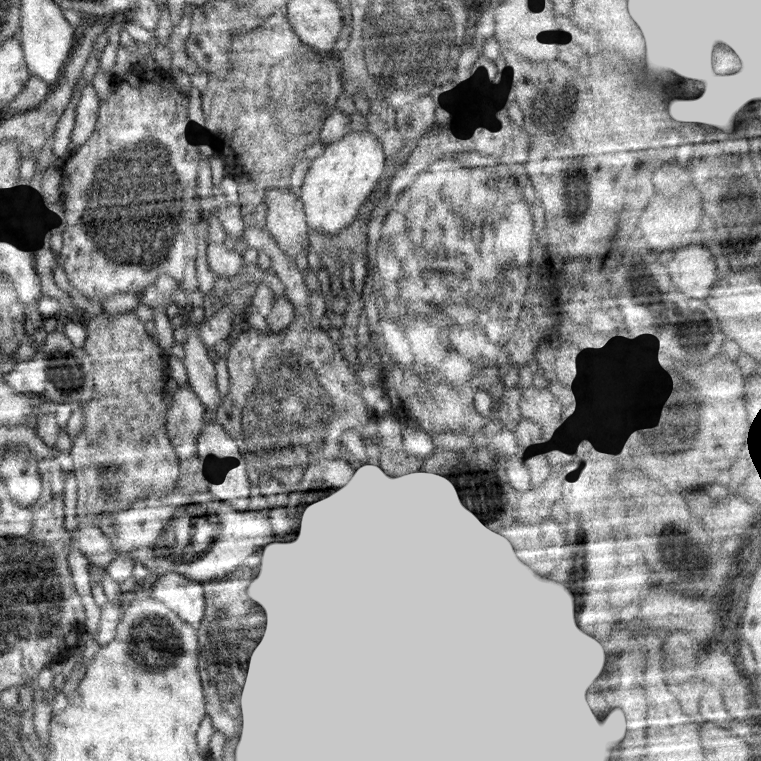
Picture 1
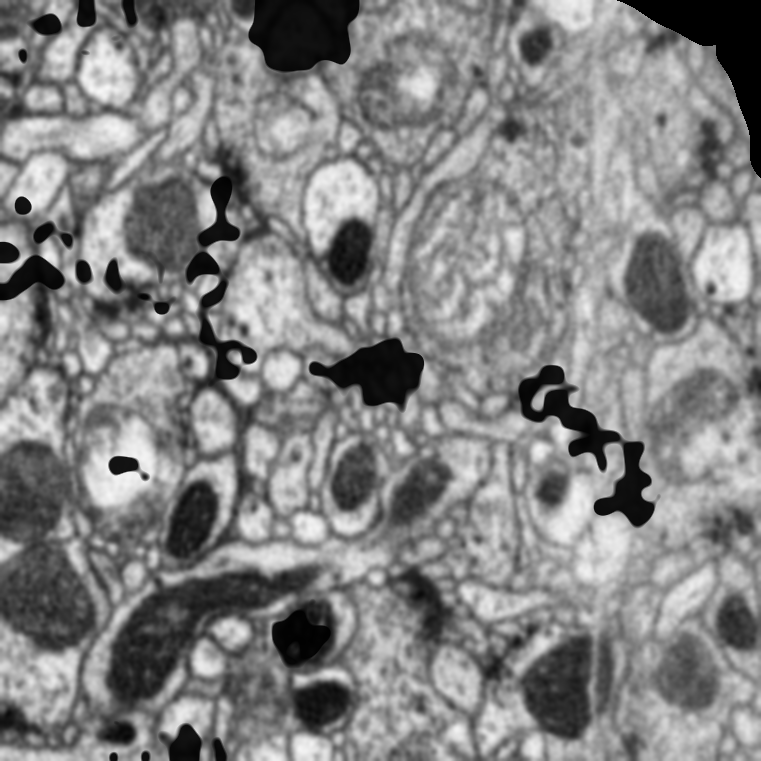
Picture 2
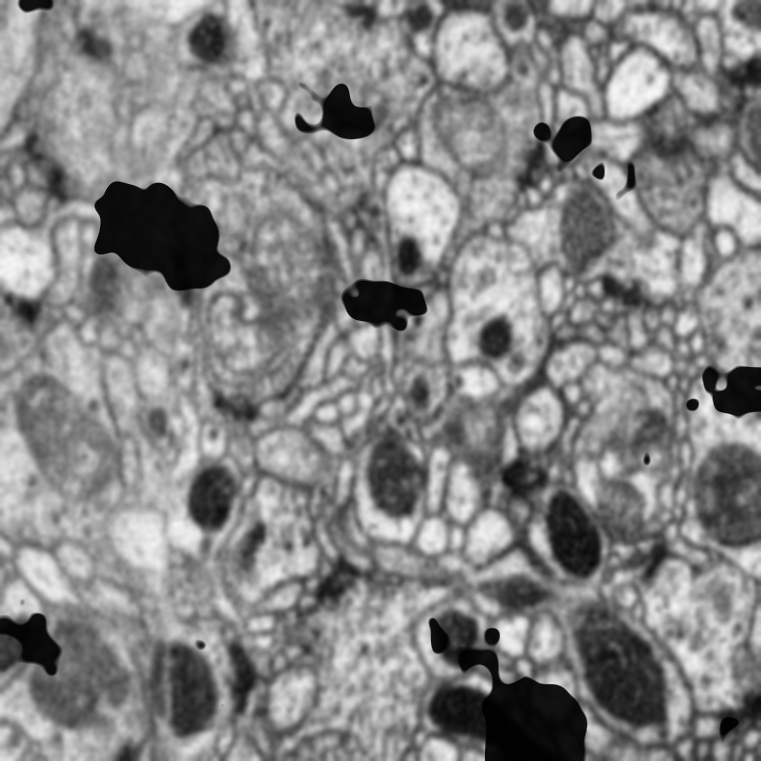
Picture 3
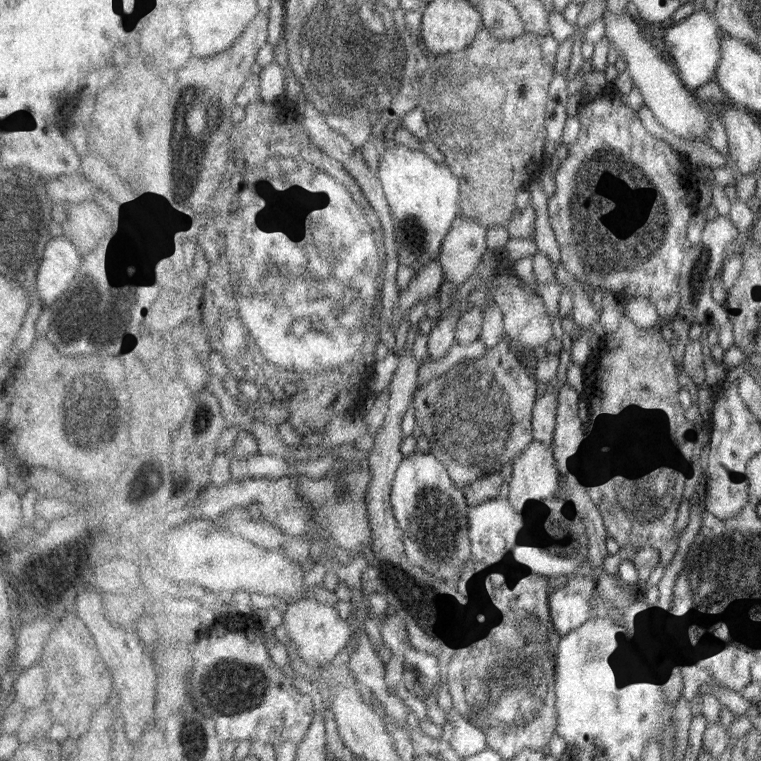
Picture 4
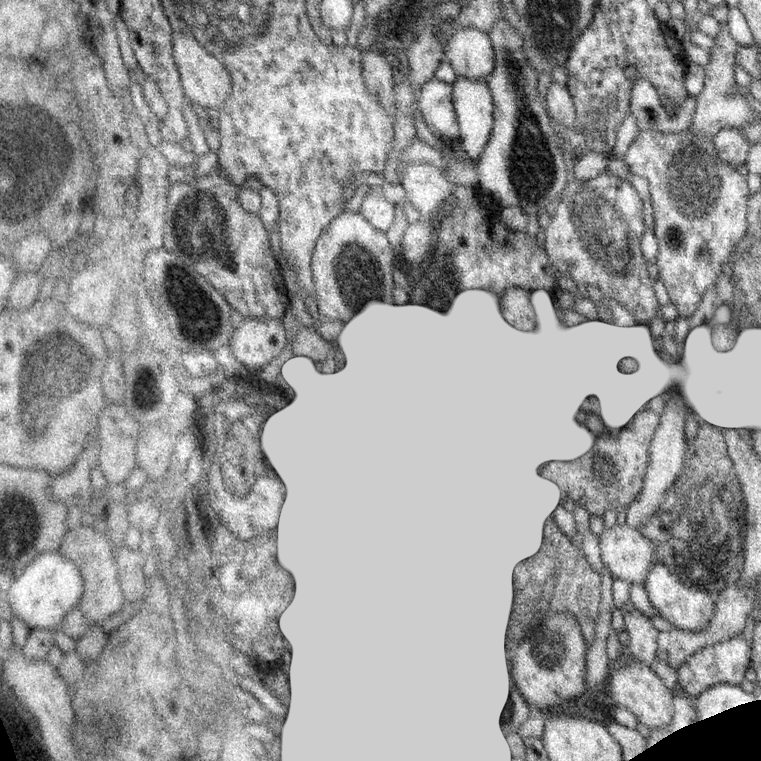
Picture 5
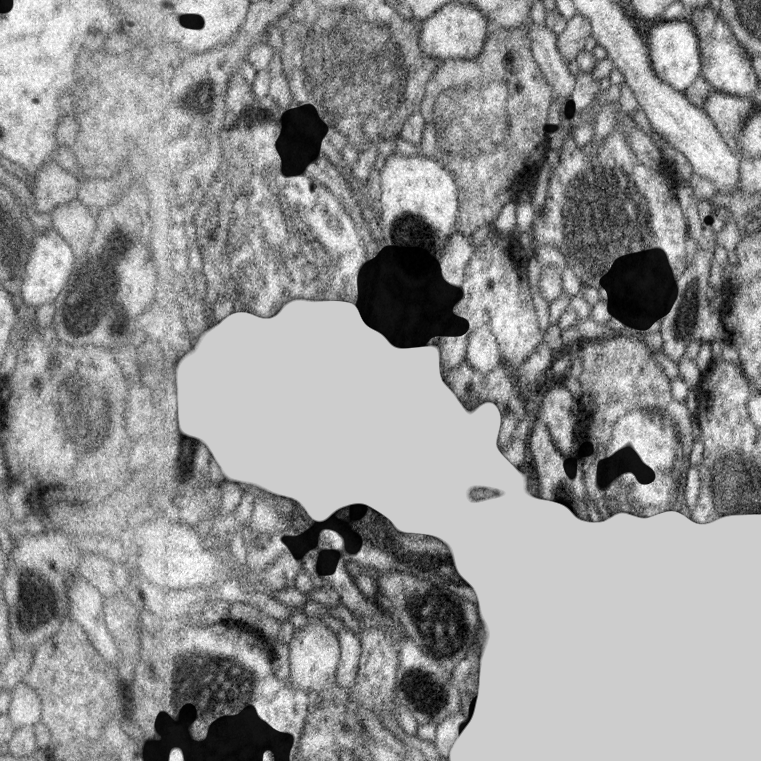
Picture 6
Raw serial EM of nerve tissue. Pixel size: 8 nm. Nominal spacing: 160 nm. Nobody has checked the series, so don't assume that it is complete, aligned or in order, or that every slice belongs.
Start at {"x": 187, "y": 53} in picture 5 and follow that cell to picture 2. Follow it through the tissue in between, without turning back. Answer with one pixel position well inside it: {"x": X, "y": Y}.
{"x": 456, "y": 676}

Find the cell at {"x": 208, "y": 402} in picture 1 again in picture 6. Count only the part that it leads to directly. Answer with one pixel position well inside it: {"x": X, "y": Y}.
{"x": 563, "y": 487}

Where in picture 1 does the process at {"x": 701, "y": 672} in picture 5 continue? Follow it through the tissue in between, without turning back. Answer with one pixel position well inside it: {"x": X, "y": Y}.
{"x": 5, "y": 74}

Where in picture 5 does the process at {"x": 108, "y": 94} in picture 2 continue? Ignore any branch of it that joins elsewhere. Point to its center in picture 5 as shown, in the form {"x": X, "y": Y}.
{"x": 689, "y": 606}

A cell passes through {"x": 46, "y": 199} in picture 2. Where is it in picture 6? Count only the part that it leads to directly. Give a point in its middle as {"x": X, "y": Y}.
{"x": 691, "y": 130}

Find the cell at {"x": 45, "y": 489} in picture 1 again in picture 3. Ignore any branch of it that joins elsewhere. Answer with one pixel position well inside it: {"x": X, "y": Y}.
{"x": 705, "y": 616}

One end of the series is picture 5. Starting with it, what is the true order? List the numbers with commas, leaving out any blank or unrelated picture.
5, 3, 2, 6, 4, 1

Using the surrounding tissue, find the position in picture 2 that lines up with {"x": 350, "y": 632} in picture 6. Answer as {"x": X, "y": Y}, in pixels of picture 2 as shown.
{"x": 410, "y": 632}

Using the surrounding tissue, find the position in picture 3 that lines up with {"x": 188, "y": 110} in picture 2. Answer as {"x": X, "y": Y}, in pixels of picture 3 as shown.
{"x": 572, "y": 110}

